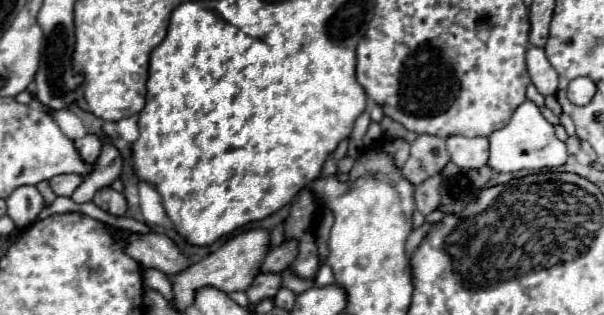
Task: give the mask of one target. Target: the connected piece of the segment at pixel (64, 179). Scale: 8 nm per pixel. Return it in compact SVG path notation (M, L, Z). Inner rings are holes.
M61 174L51 178L49 184L57 196L71 196L83 184L83 178L79 174Z

